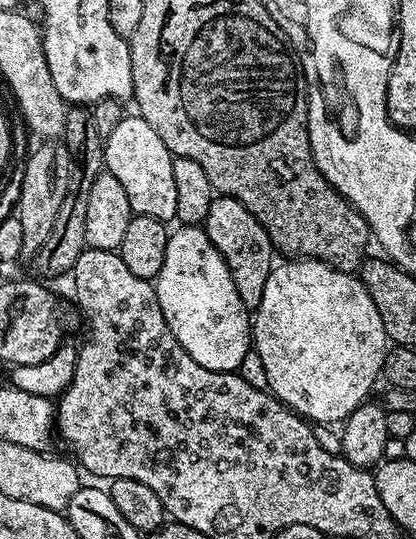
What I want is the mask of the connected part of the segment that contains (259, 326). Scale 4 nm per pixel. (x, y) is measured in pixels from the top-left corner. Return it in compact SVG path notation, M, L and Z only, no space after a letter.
M287 258L284 264L276 263L272 267L269 278L265 278L265 294L261 294L261 302L253 309L253 352L259 355L259 364L263 367L263 376L267 379L266 387L271 395L276 396L281 403L287 405L292 412L299 413L304 420L319 424L335 424L347 419L353 410L357 410L368 399L371 387L380 383L383 363L389 351L389 341L385 334L385 326L381 322L381 314L377 314L377 306L373 306L373 298L363 285L358 275L342 272L320 260L306 258Z

